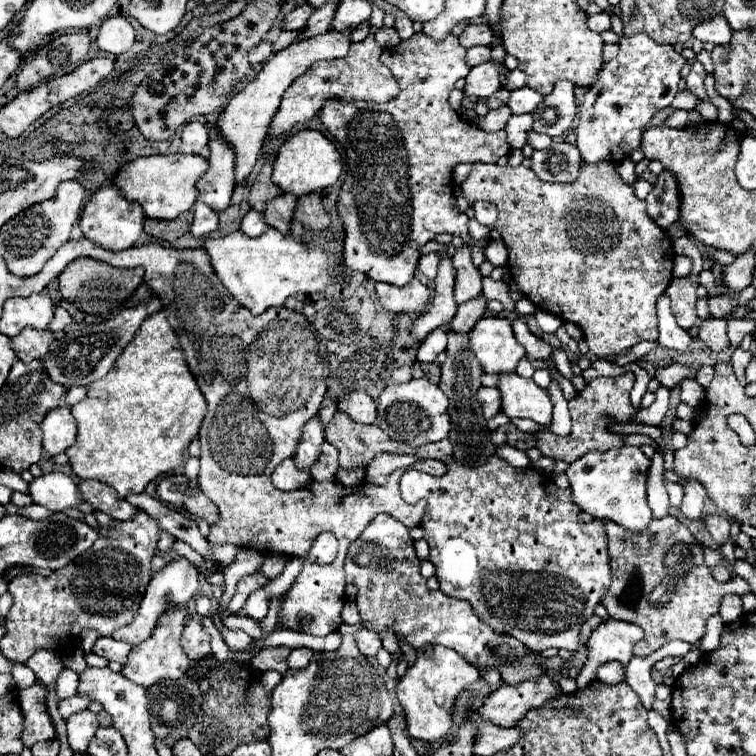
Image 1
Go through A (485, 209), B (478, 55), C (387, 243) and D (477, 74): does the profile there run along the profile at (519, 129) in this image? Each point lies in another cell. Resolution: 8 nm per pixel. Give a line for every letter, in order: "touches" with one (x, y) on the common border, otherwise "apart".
A: apart
B: apart
C: touches (506, 140)
D: apart

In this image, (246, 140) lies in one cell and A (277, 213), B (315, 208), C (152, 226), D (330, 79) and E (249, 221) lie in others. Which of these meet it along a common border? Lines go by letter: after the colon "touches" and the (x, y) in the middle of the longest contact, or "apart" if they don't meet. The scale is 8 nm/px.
A: apart
B: apart
C: apart
D: touches (300, 76)
E: apart

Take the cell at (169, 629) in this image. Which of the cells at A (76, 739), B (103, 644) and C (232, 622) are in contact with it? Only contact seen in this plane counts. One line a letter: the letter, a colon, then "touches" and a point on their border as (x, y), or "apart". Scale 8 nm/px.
A: apart
B: touches (127, 655)
C: apart

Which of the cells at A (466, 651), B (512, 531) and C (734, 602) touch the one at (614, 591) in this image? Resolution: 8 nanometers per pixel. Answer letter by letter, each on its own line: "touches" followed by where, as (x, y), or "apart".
A: apart
B: touches (608, 562)
C: touches (724, 596)

